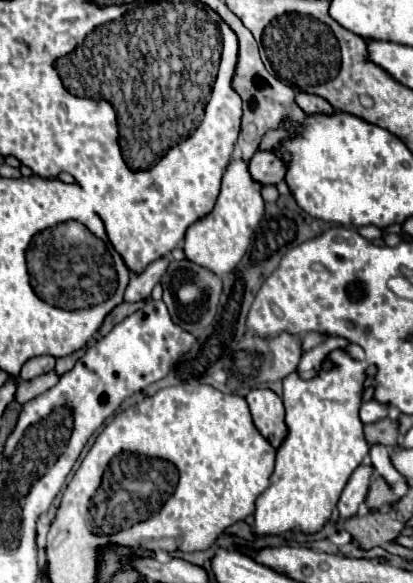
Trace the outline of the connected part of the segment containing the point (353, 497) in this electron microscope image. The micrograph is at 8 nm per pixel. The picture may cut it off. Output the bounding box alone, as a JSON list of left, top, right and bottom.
[337,466,373,520]

